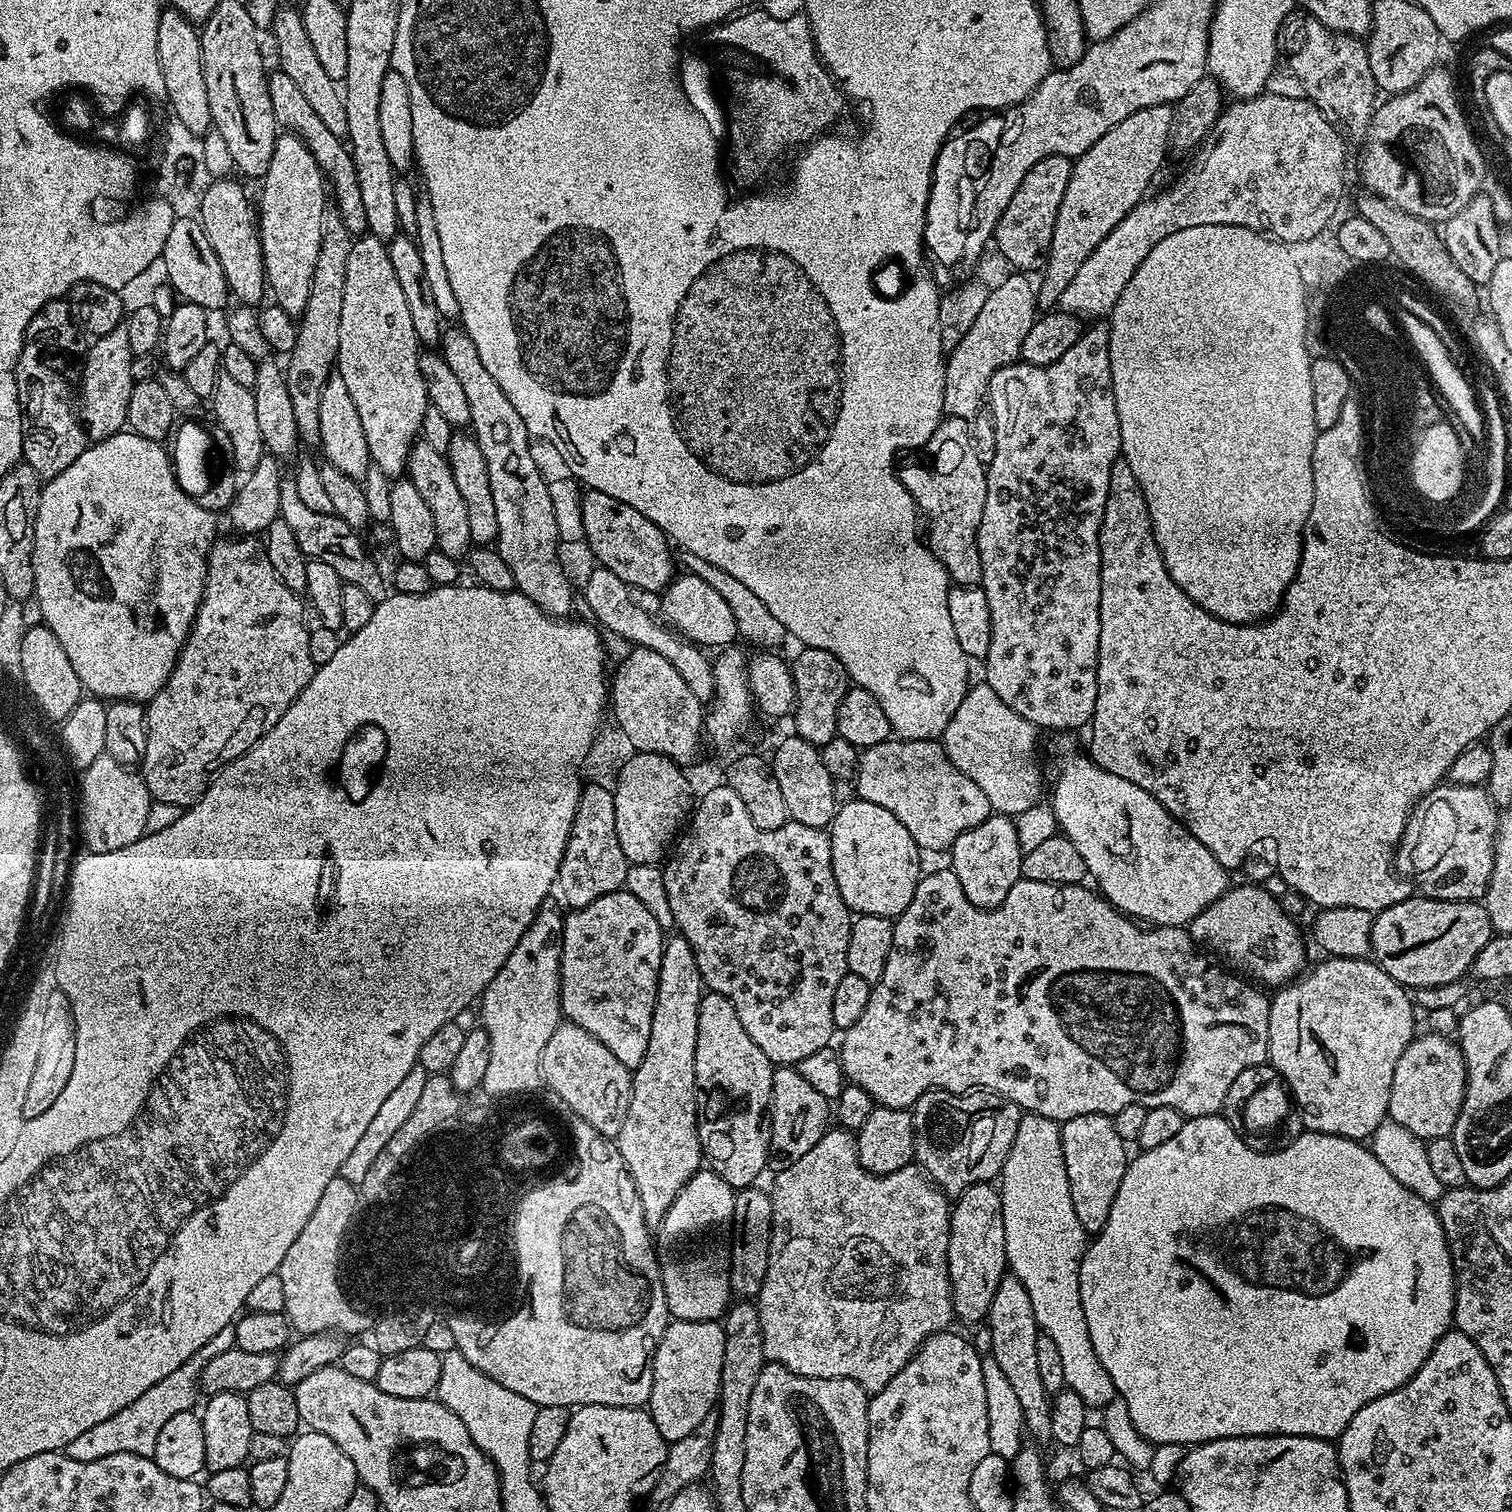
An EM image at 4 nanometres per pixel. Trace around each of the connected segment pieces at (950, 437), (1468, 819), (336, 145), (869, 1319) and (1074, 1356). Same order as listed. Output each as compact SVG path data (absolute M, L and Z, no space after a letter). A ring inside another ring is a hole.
M950 416L941 420L931 443L931 447L923 453L924 460L899 465L898 475L902 486L906 486L912 495L917 509L932 519L928 528L926 524L928 551L936 555L938 562L942 562L948 571L949 581L960 586L976 586L982 578L978 526L982 522L982 506L986 506L986 465L974 454L969 440L969 425L958 418Z
M1475 784L1444 787L1437 787L1434 794L1421 800L1408 815L1404 837L1396 845L1394 867L1403 879L1414 885L1419 895L1429 896L1435 900L1479 901L1490 882L1490 874L1494 866L1498 805L1488 797L1487 787Z
M273 70L269 74L266 95L270 98L270 106L274 106L277 125L291 135L300 137L300 141L308 147L310 154L314 154L314 162L318 162L325 181L330 185L331 199L332 196L336 199L333 200L334 207L338 210L338 214L342 214L342 222L346 222L346 230L350 230L353 234L367 233L362 194L358 191L358 174L354 174L352 153L346 147L345 141L339 136L330 134L326 122L322 122L322 118L314 114L310 101L298 91L298 85L285 72Z
M839 1126L829 1127L822 1138L818 1138L818 1143L806 1154L802 1154L802 1158L798 1158L798 1162L794 1162L790 1166L780 1168L777 1171L776 1181L770 1187L770 1195L772 1197L772 1237L770 1238L770 1262L766 1270L766 1278L762 1282L762 1290L758 1297L758 1307L760 1310L760 1321L762 1322L762 1346L764 1347L765 1361L781 1364L786 1366L786 1370L790 1370L794 1374L802 1374L806 1378L850 1378L854 1382L858 1382L858 1386L862 1386L865 1392L875 1394L880 1392L886 1382L890 1382L890 1378L894 1378L894 1374L898 1374L898 1370L902 1370L902 1366L906 1366L906 1362L910 1362L910 1358L919 1350L926 1342L926 1338L930 1338L936 1332L945 1331L949 1327L948 1323L953 1323L954 1313L952 1311L952 1287L950 1286L950 1274L948 1273L948 1239L950 1238L950 1200L945 1196L919 1167L909 1166L902 1170L894 1170L894 1174L886 1174L885 1176L875 1176L872 1172L867 1172L858 1162L858 1154L856 1153L856 1138L851 1131L845 1130Z
M1031 1114L1021 1115L1018 1122L1018 1134L1014 1134L1014 1142L1010 1146L1010 1154L1004 1163L1004 1169L998 1177L998 1187L1000 1189L1000 1201L1002 1202L1002 1222L1006 1230L1006 1258L1008 1259L1007 1271L1026 1286L1026 1294L1030 1294L1030 1302L1034 1302L1034 1318L1036 1325L1040 1327L1041 1333L1054 1342L1054 1347L1058 1349L1058 1354L1062 1358L1062 1366L1066 1373L1064 1383L1069 1391L1078 1394L1082 1402L1088 1405L1089 1409L1103 1409L1112 1400L1117 1399L1114 1382L1110 1382L1110 1374L1106 1374L1106 1369L1102 1367L1102 1362L1098 1362L1098 1354L1094 1354L1094 1345L1090 1343L1090 1330L1086 1330L1086 1314L1082 1314L1082 1302L1080 1301L1080 1259L1084 1257L1086 1247L1086 1233L1082 1222L1078 1222L1078 1214L1074 1214L1074 1202L1070 1202L1070 1182L1066 1182L1066 1166L1062 1158L1062 1138L1060 1137L1060 1124L1055 1120L1045 1116L1034 1116Z

